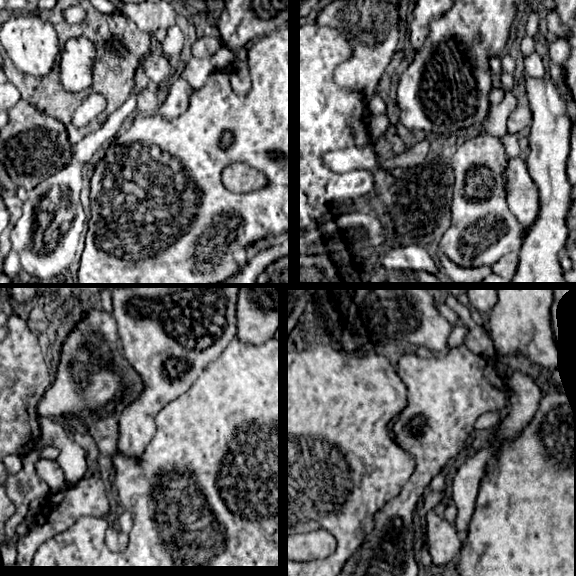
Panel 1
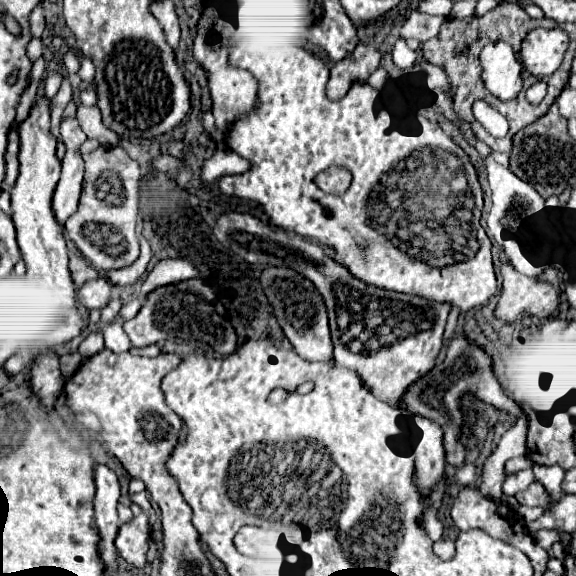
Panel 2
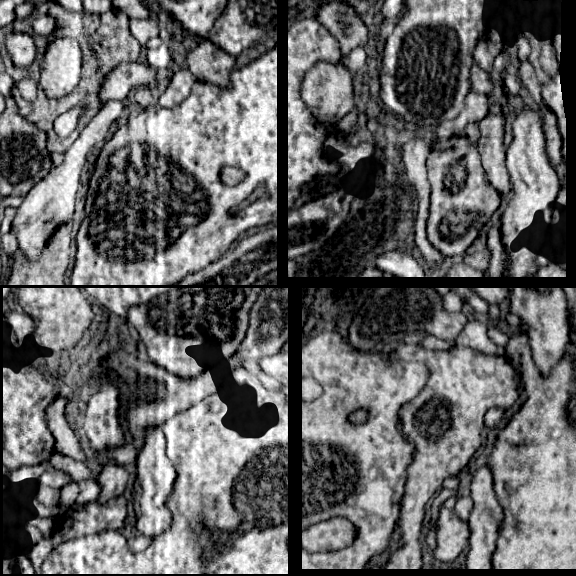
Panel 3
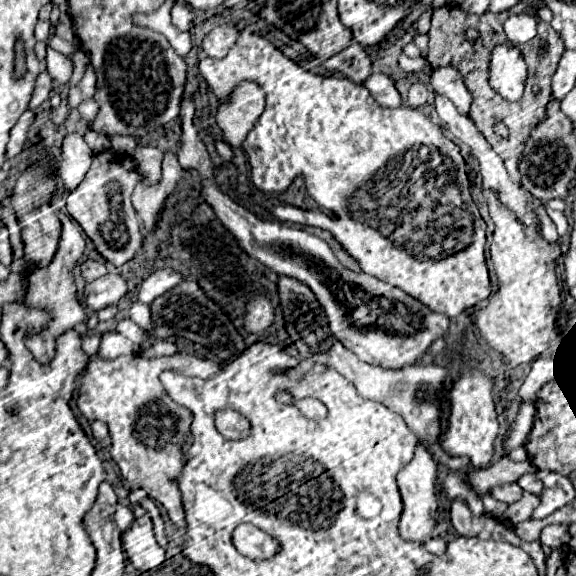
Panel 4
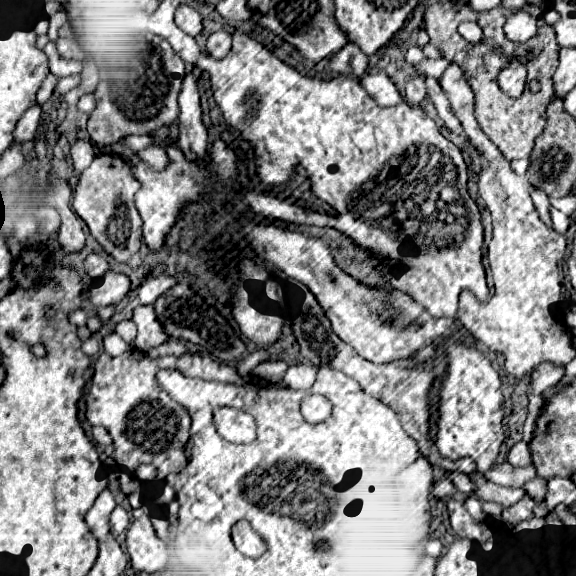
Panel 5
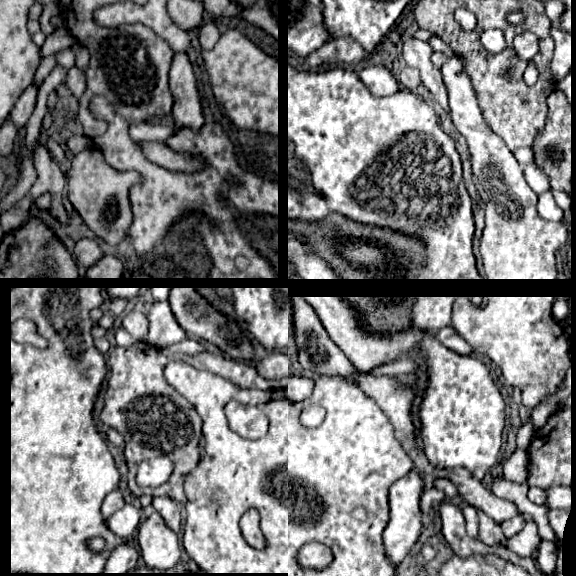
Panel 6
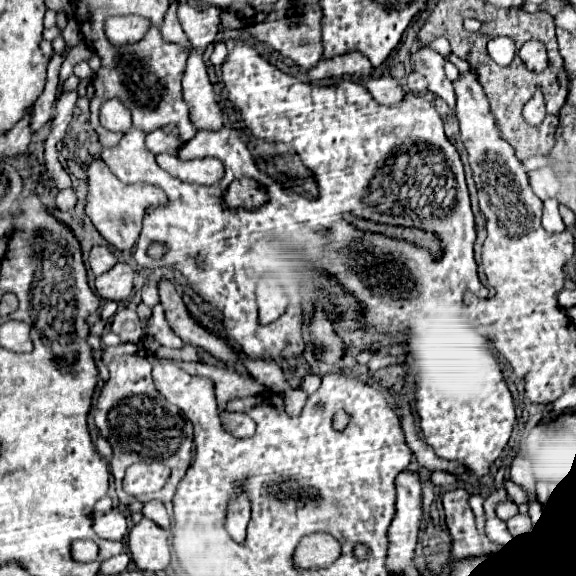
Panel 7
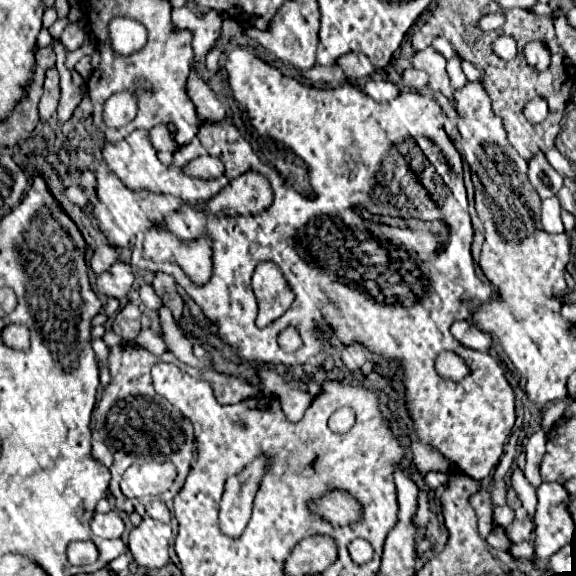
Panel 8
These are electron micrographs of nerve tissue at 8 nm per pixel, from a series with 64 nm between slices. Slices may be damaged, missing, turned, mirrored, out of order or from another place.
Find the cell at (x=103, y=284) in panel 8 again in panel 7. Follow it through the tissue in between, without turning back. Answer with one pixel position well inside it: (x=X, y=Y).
(x=116, y=285)

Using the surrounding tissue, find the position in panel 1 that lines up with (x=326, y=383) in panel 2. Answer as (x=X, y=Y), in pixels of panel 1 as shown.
(x=238, y=373)

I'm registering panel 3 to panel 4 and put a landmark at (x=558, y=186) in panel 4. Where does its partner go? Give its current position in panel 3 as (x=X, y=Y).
(x=6, y=183)

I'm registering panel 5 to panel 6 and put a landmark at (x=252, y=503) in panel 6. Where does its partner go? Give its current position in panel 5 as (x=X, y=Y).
(x=242, y=507)

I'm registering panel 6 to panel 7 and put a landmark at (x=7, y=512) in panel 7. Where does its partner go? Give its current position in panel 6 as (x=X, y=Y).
(x=17, y=508)

